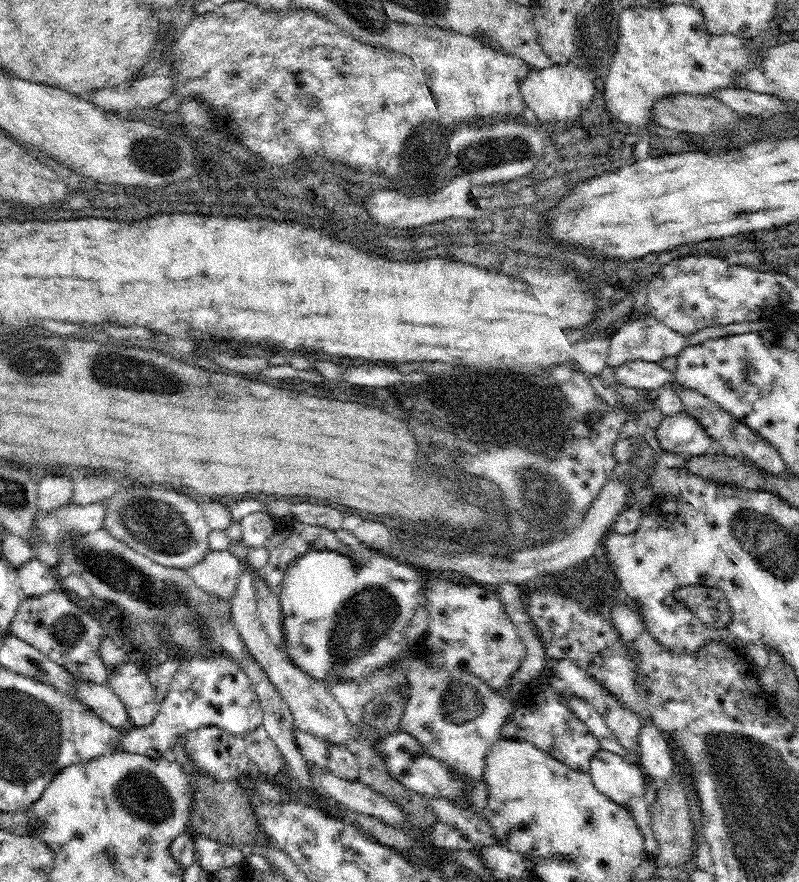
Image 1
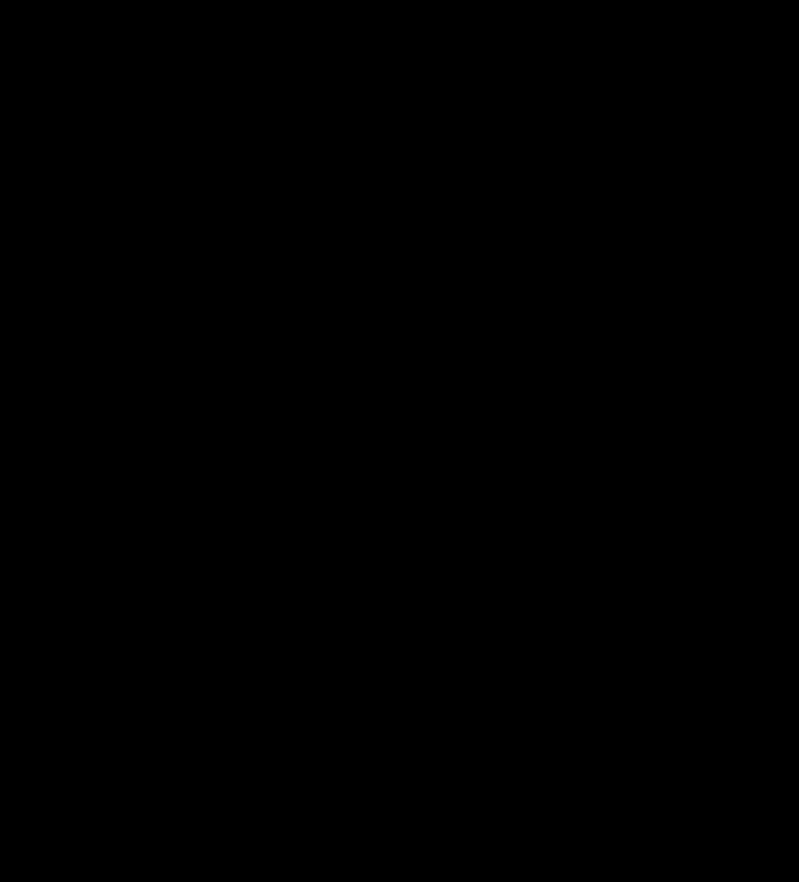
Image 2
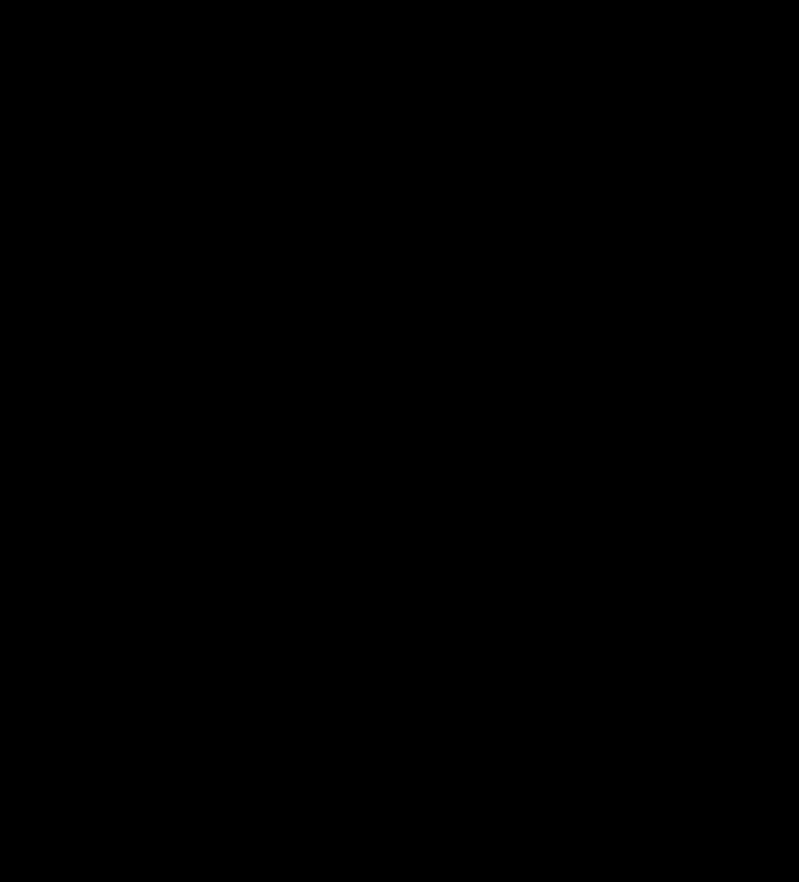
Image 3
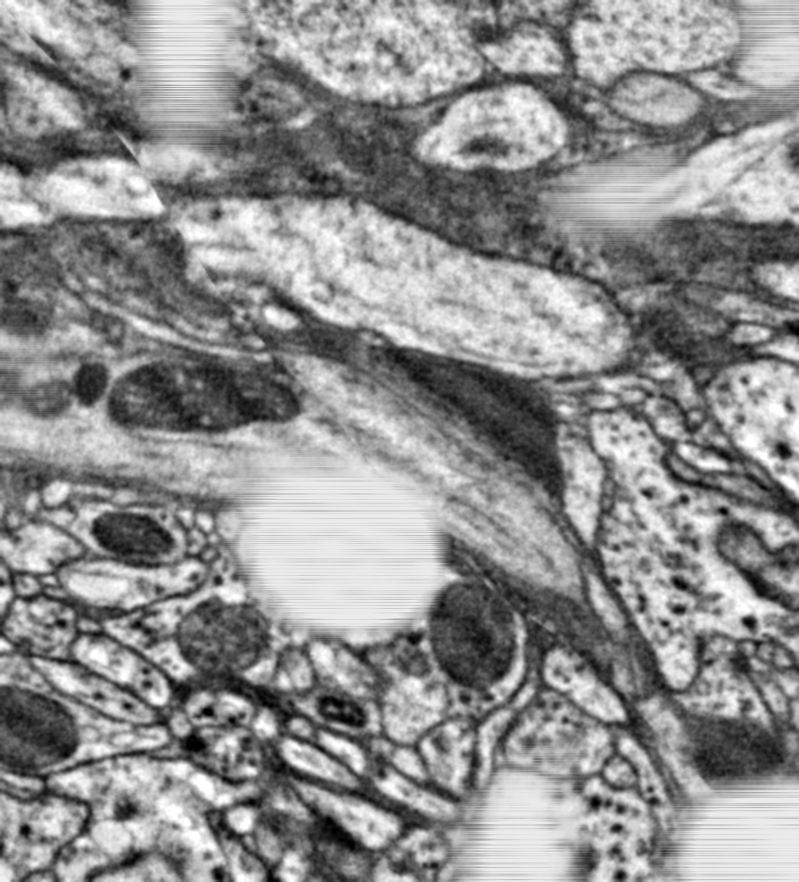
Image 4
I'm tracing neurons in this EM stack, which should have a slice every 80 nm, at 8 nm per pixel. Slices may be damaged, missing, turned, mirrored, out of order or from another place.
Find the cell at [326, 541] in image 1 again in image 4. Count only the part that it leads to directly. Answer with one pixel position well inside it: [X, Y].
[232, 626]

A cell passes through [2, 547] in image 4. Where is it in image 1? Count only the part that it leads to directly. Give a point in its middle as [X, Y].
[50, 529]

